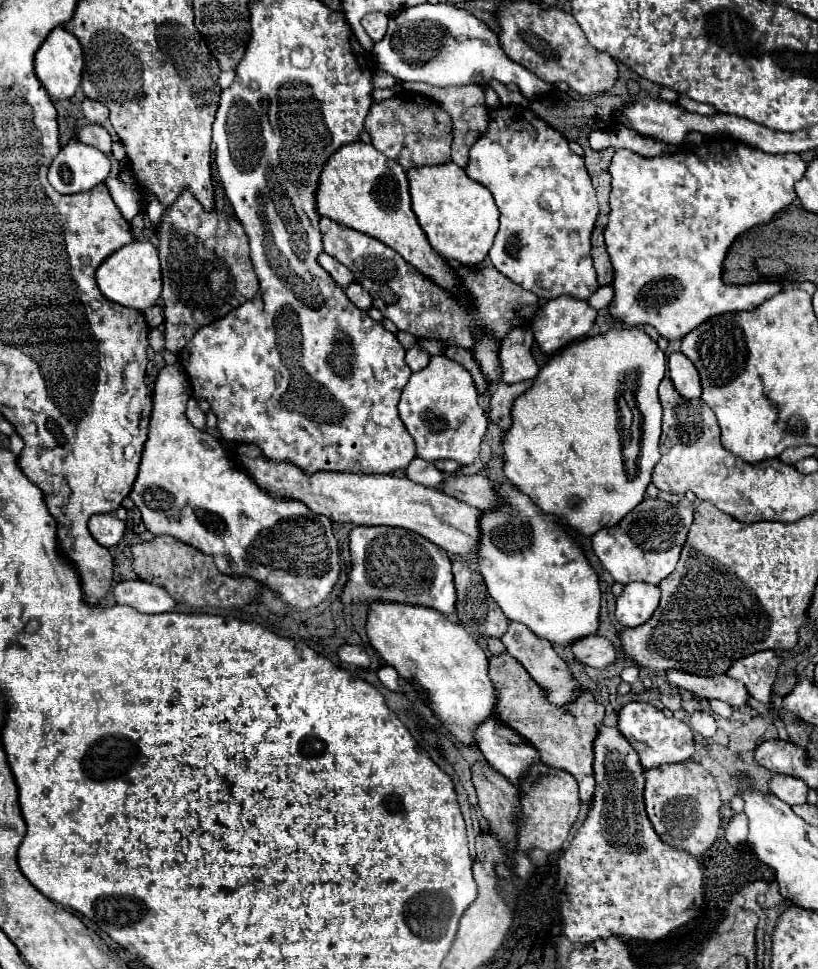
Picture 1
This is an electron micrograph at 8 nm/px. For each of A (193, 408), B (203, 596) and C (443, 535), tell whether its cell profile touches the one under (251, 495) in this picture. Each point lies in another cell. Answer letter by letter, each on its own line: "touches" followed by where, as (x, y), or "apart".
A: touches (188, 418)
B: touches (213, 558)
C: touches (282, 496)

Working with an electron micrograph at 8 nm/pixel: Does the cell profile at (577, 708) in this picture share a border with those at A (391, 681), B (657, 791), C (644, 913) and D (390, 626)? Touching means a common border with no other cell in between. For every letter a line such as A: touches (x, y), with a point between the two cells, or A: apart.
A: apart
B: apart
C: touches (592, 763)
D: touches (493, 686)

